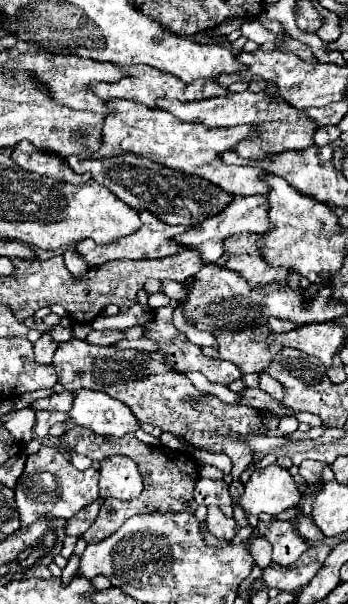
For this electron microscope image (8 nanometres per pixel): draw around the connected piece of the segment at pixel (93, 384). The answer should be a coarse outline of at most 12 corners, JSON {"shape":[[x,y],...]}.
{"shape":[[59,344],[65,390],[101,390],[139,422],[231,458],[237,532],[241,472],[265,434],[259,412],[199,392],[143,350]]}

